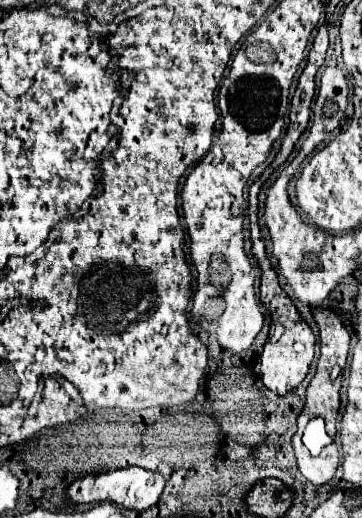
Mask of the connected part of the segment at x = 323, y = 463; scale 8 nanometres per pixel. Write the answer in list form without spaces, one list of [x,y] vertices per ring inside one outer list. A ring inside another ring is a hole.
[[[302,427],[292,437],[292,447],[294,447],[294,453],[296,453],[300,473],[314,485],[328,483],[334,477],[334,471],[338,467],[338,449],[336,449],[336,445],[330,445],[330,447],[326,447],[326,451],[322,451],[322,455],[312,457],[300,439],[302,439]]]

